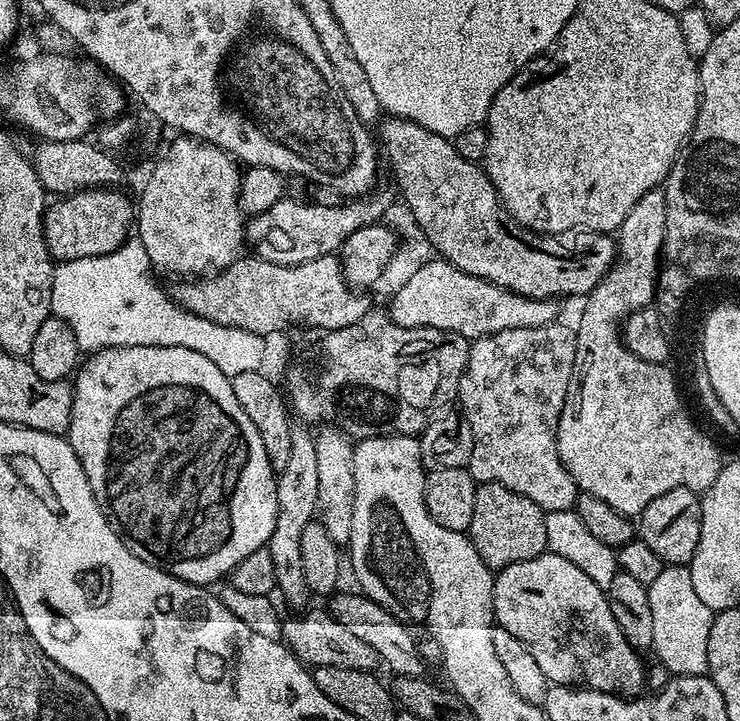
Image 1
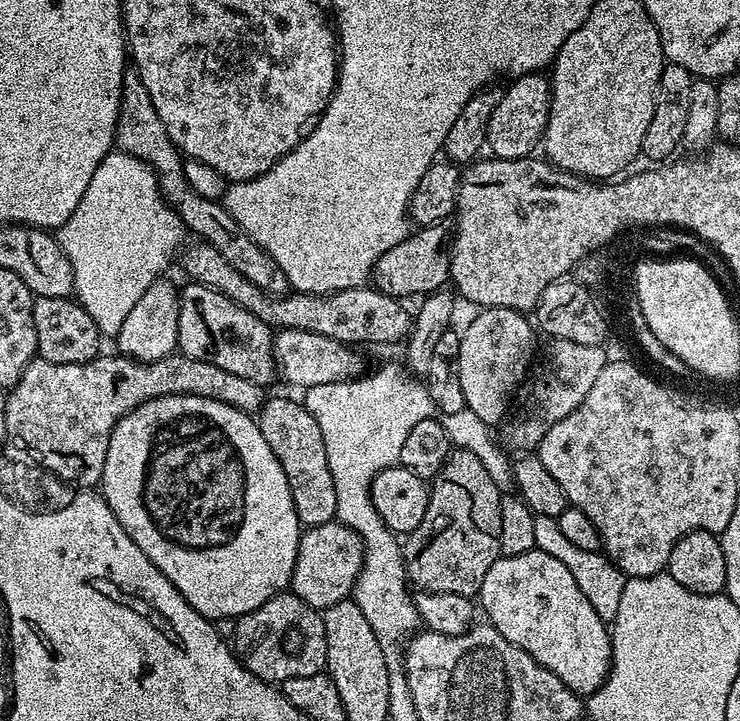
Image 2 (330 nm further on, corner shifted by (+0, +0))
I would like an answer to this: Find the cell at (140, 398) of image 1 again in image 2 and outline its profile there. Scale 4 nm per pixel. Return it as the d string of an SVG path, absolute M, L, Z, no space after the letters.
M186 394L159 396L142 402L126 413L110 434L110 450L106 450L106 466L102 466L98 492L110 506L114 518L118 518L122 530L130 534L138 550L142 550L142 554L146 554L146 558L154 562L157 570L180 591L181 601L187 604L191 611L202 614L205 620L245 616L250 610L258 610L262 602L277 596L291 585L302 525L294 510L294 498L290 498L290 482L286 482L286 474L282 474L282 466L278 458L274 458L270 446L266 446L266 438L262 438L259 423L249 413L234 410L234 406L226 406L226 402L218 402L214 398Z

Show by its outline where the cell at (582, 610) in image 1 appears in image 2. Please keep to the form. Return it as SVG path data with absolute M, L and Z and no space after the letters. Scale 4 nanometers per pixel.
M532 548L526 554L514 554L513 556L501 556L486 570L486 578L482 578L482 586L478 593L478 604L486 615L487 623L506 638L506 642L514 642L534 662L546 666L550 674L558 674L566 686L581 698L587 698L596 692L604 684L608 677L608 671L612 668L612 637L609 625L598 613L594 606L590 606L586 594L578 590L578 582L570 575L570 570L558 562L558 558L546 554L541 548Z

